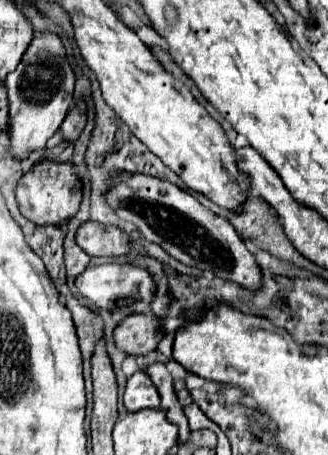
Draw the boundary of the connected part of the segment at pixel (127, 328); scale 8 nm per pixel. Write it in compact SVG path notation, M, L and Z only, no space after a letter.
M153 312L127 316L119 322L113 330L113 340L117 350L129 356L143 356L157 348L159 340L163 338L161 322Z

